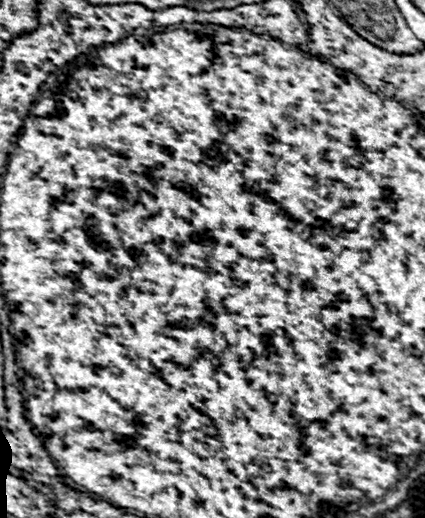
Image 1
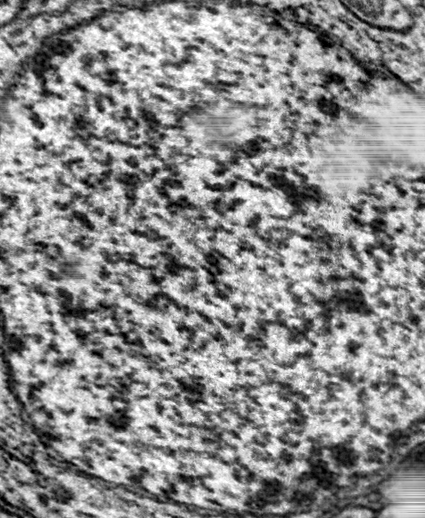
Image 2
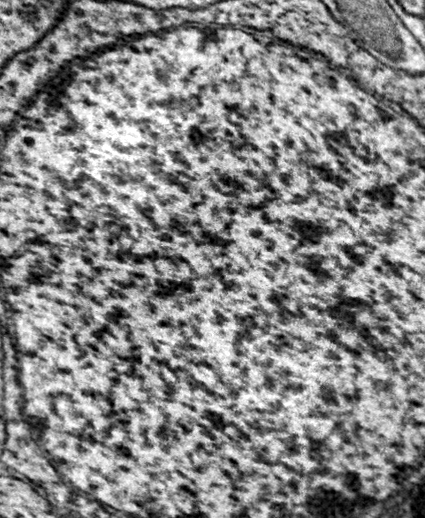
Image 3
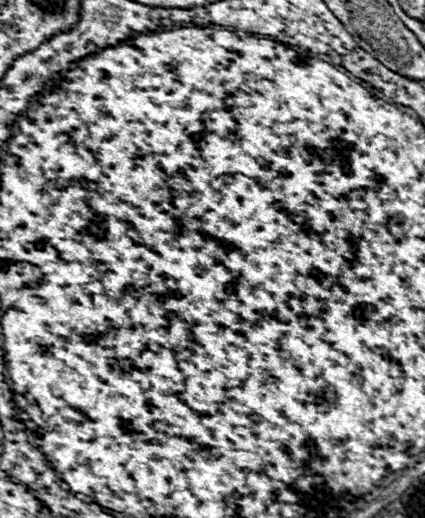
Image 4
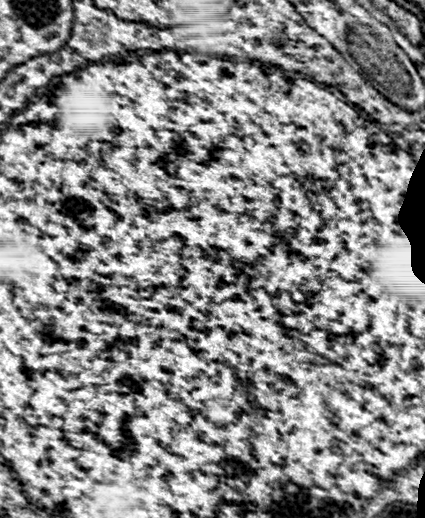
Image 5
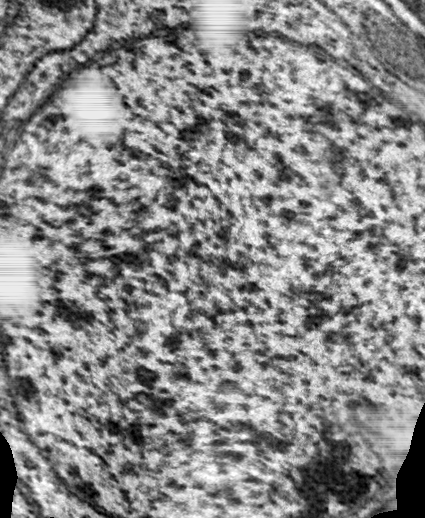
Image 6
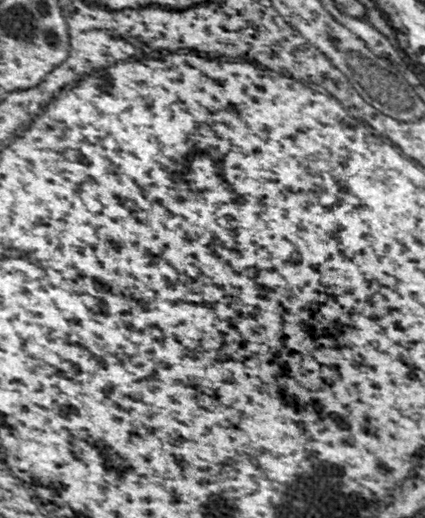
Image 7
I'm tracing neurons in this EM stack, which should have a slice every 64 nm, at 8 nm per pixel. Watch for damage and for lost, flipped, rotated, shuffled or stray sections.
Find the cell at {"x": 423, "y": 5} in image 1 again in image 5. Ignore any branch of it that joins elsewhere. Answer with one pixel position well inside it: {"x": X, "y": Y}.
{"x": 409, "y": 24}

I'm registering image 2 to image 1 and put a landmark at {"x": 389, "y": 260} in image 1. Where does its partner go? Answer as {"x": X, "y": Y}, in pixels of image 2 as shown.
{"x": 380, "y": 229}

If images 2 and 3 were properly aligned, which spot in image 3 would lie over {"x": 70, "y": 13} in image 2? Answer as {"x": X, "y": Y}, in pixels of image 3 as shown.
{"x": 88, "y": 38}

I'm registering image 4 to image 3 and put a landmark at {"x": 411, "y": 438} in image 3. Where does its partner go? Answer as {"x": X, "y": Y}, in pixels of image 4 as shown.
{"x": 404, "y": 438}

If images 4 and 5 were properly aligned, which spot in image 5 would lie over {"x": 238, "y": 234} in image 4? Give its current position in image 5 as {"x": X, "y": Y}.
{"x": 220, "y": 251}

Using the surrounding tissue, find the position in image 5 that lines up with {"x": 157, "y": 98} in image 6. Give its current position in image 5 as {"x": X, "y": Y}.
{"x": 134, "y": 118}

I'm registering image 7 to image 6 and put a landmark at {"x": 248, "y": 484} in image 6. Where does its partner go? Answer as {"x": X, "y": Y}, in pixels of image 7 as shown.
{"x": 231, "y": 513}

